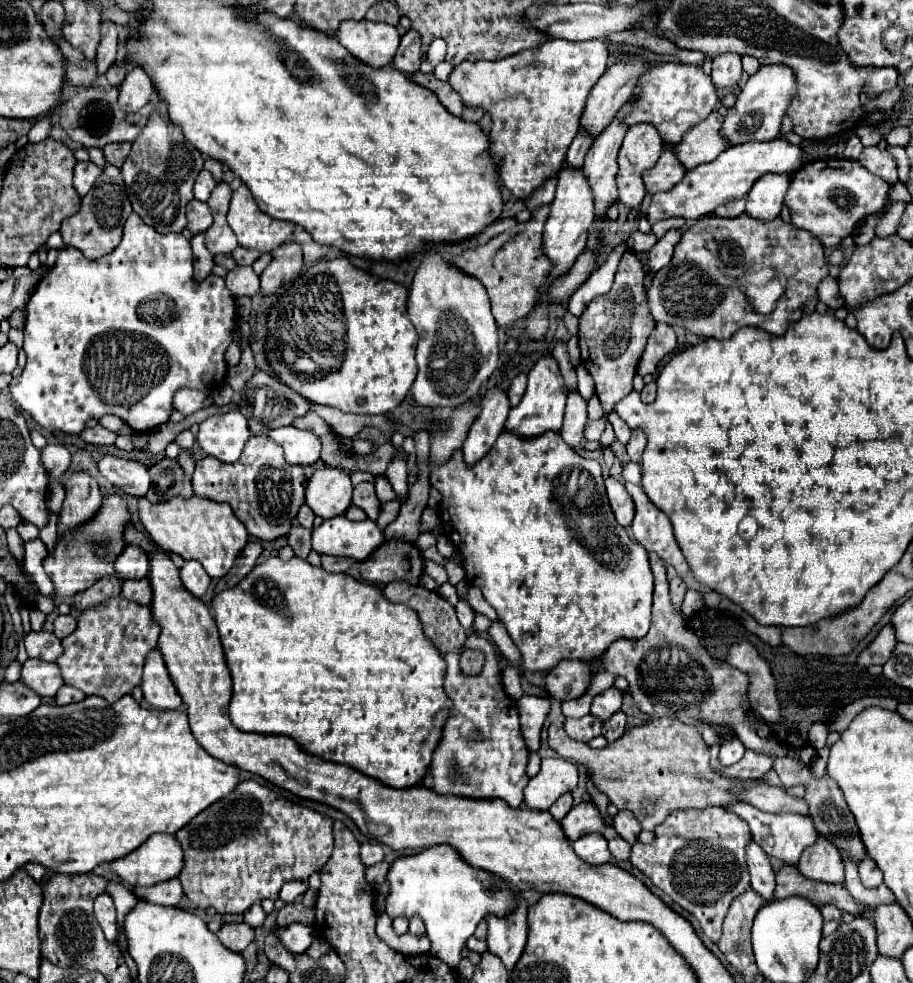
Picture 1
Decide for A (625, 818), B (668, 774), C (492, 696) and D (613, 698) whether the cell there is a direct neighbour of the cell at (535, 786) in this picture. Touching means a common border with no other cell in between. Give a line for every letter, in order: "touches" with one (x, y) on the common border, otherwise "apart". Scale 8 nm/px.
A: apart
B: touches (565, 758)
C: touches (524, 790)
D: apart

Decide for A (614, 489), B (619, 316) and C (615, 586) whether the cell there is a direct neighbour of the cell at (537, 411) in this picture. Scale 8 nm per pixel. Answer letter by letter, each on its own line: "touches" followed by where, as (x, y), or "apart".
A: apart
B: apart
C: touches (531, 437)

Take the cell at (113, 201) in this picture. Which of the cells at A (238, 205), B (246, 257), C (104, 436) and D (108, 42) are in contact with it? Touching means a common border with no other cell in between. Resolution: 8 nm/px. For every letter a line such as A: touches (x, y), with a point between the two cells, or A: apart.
A: apart
B: apart
C: apart
D: apart

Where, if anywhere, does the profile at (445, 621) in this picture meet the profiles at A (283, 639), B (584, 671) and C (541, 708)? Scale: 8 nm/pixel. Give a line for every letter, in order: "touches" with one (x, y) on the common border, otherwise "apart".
A: touches (418, 617)
B: apart
C: apart

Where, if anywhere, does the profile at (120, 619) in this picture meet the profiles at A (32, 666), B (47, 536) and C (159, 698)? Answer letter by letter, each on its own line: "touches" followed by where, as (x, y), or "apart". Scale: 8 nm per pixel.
A: touches (61, 673)
B: apart
C: touches (144, 664)

